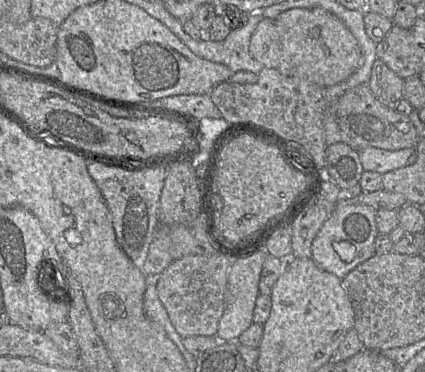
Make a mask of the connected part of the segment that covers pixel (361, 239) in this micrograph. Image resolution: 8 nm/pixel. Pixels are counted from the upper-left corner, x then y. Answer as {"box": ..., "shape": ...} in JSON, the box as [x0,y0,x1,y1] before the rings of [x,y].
{"box":[311,206,380,277],"shape":[[[340,206],[314,237],[311,254],[329,270],[343,277],[378,253],[377,239],[380,232],[376,209]]]}

